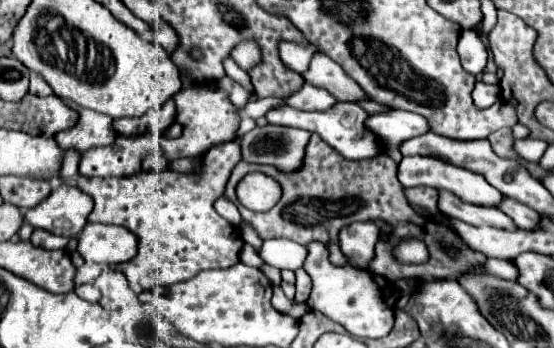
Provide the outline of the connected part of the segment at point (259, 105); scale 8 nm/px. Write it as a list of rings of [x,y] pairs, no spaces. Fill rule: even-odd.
[[[266,97],[266,99],[250,99],[242,109],[238,109],[240,117],[250,117],[250,119],[258,119],[266,113],[266,109],[276,107],[276,105],[284,105],[284,101],[274,99],[274,97]]]

